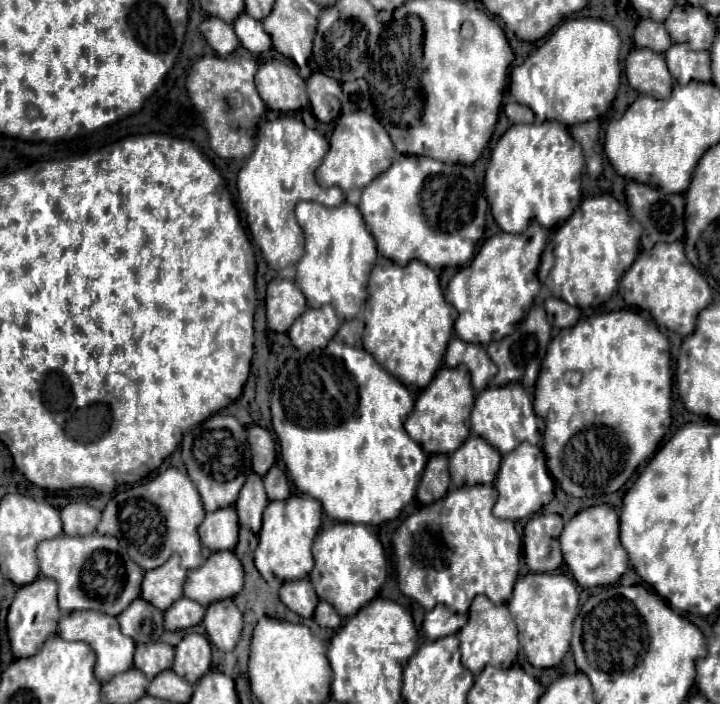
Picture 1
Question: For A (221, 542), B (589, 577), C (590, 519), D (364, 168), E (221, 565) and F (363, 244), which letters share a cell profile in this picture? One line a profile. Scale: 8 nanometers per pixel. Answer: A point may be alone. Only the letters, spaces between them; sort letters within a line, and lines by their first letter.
A
B C
D
E
F

